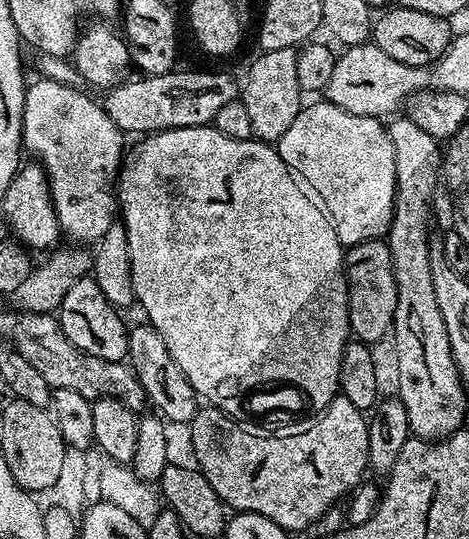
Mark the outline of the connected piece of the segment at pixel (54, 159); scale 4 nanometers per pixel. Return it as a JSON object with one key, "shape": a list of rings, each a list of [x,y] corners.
{"shape":[[[38,78],[38,81],[31,83],[26,90],[26,97],[24,98],[24,118],[22,119],[22,146],[27,153],[30,152],[35,161],[42,165],[46,172],[46,177],[50,183],[50,193],[54,202],[54,209],[56,210],[56,218],[58,219],[59,229],[63,233],[66,232],[71,236],[71,241],[81,242],[83,245],[90,246],[98,241],[109,228],[116,223],[116,213],[119,211],[118,207],[118,173],[122,170],[122,161],[124,159],[124,151],[122,152],[122,140],[124,134],[116,126],[116,122],[112,122],[112,118],[106,113],[105,107],[101,103],[98,104],[86,92],[81,92],[81,87],[72,84],[61,84],[60,82],[52,82],[45,78]]]}

